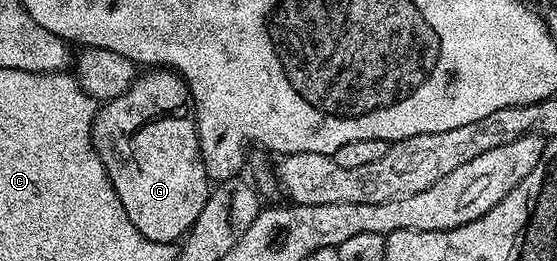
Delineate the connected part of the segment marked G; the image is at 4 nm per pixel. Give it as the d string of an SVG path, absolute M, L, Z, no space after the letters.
M163 68L141 73L132 81L132 86L122 92L122 96L103 103L97 109L92 122L92 143L106 168L114 192L118 192L122 208L126 208L126 216L130 216L130 224L134 224L146 240L179 243L192 229L194 220L198 220L198 212L202 212L210 193L210 179L200 151L188 83L179 74Z

